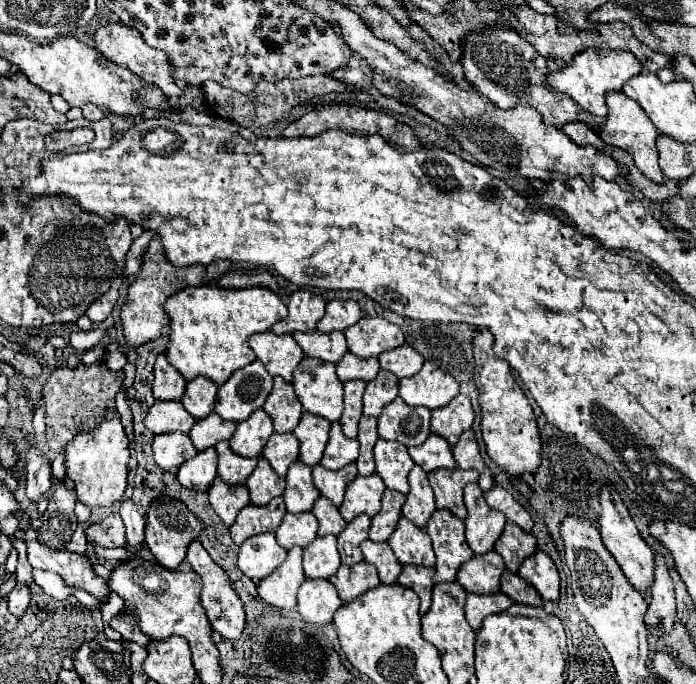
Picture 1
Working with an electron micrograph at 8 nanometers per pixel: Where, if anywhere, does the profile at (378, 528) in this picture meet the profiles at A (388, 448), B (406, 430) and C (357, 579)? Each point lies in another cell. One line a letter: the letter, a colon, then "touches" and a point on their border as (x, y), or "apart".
A: touches (396, 491)
B: apart
C: apart

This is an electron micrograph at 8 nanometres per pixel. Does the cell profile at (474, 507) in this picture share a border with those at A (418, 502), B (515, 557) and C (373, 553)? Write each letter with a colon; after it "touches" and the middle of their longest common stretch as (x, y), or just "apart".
A: apart
B: touches (500, 535)
C: apart

